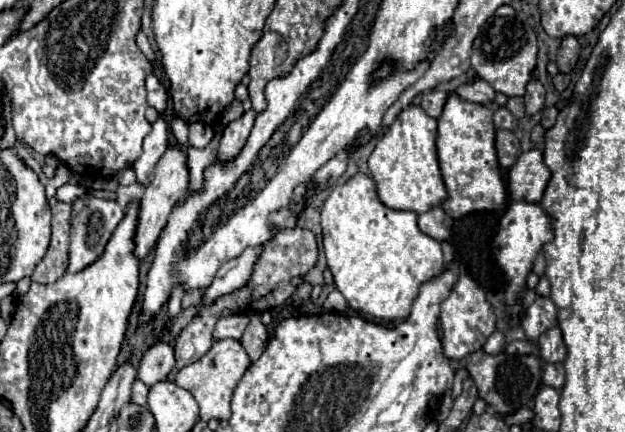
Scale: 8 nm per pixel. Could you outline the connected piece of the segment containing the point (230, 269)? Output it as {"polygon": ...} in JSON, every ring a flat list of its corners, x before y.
{"polygon":[[263,246,247,248,241,256,225,262,219,268,213,284,203,290,203,300,201,302,211,304,215,298,219,298,227,292,233,292,233,290,241,288,243,284,247,284,249,276,251,276,251,270,253,270,253,264,255,264,257,256,261,254,261,250,263,250]]}

